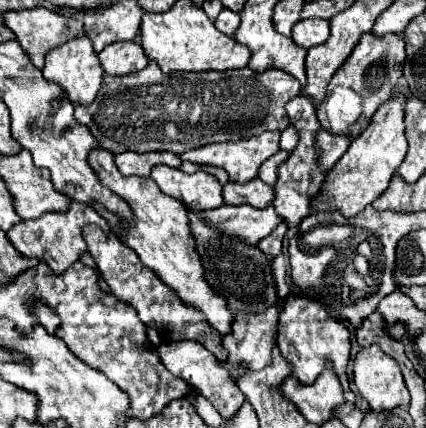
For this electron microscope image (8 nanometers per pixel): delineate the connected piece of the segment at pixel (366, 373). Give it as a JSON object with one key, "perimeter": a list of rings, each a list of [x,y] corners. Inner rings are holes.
{"perimeter":[[[371,345],[367,349],[361,349],[353,361],[353,381],[359,389],[359,393],[369,401],[369,407],[373,411],[393,409],[397,405],[409,407],[409,391],[405,387],[401,369],[395,359],[391,359],[387,353],[383,353],[377,345]]]}

